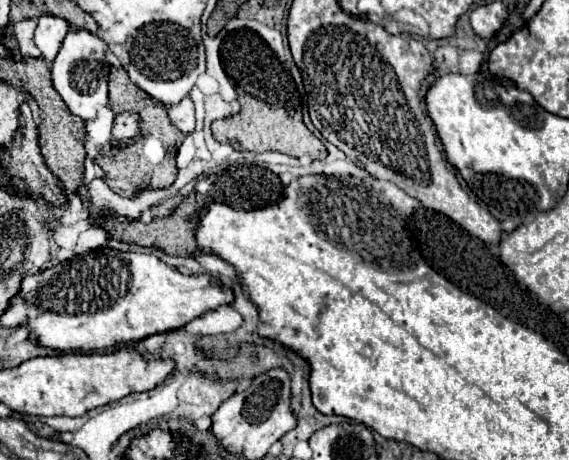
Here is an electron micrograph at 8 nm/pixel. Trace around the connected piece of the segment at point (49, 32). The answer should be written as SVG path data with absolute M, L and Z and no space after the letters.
M40 16L38 28L34 32L34 42L40 48L44 60L52 62L58 54L58 48L64 40L64 36L70 32L70 22L64 18L52 18L52 16Z

